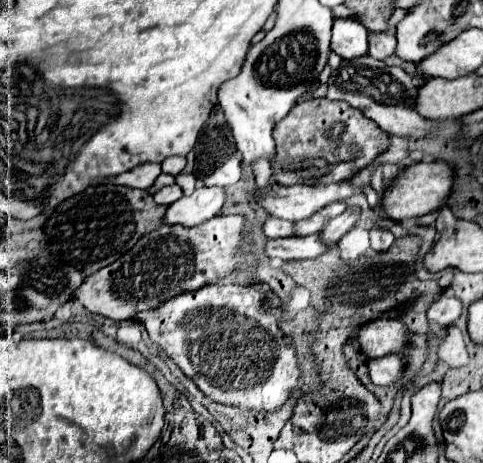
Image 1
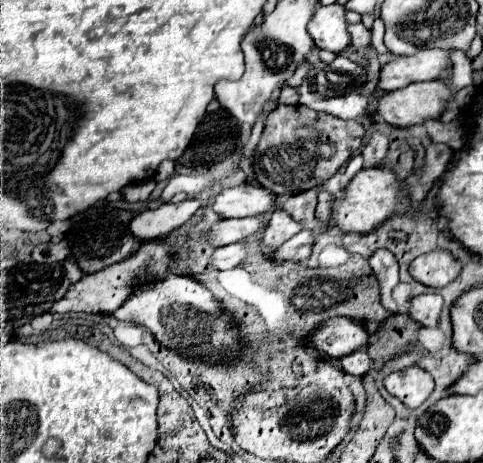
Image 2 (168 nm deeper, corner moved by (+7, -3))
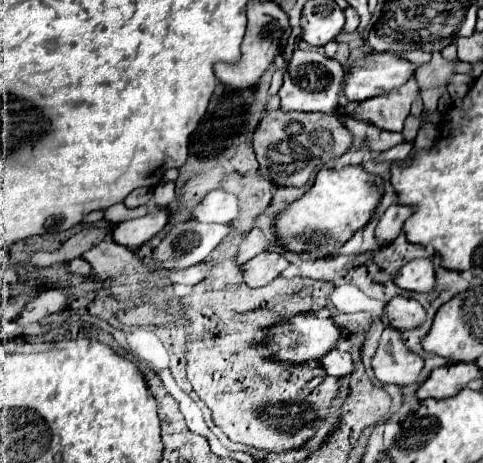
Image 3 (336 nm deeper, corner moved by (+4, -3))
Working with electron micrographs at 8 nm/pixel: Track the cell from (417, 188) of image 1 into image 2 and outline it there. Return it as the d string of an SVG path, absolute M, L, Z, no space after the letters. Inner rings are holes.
M374 167L374 169L362 169L360 173L356 173L350 179L348 187L342 191L340 199L336 201L328 191L320 191L318 205L316 205L316 219L320 223L338 227L342 233L368 233L380 223L384 223L384 219L388 219L392 211L404 211L408 207L410 207L410 201L404 193L402 181L398 181L392 171Z

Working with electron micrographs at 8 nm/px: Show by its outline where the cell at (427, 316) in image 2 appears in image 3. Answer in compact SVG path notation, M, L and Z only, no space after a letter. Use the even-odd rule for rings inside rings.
M395 297L387 303L387 317L391 327L399 331L407 331L407 329L417 329L425 321L427 313L417 299Z

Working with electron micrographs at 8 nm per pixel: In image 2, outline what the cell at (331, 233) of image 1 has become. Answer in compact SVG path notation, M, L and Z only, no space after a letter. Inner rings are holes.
M300 231L292 239L288 239L284 245L280 245L268 259L272 263L286 263L286 261L302 261L310 255L312 251L312 233L310 231Z

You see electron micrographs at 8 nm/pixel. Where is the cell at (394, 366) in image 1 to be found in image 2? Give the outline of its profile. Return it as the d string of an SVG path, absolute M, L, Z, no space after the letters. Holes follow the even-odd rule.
M356 349L356 351L352 351L350 355L340 357L338 363L340 363L340 367L344 369L344 373L356 375L356 377L368 373L370 367L372 367L372 361L370 361L370 357L366 355L366 349Z

